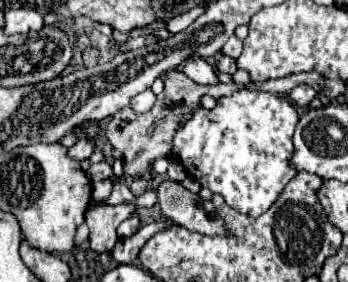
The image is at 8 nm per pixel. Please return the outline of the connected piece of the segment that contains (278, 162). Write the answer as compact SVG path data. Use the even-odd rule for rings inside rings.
M243 89L231 97L221 97L213 111L207 111L207 109L195 111L195 115L177 129L173 137L171 155L185 167L189 177L197 179L201 185L209 187L213 193L223 195L229 207L249 217L259 217L275 203L283 187L297 173L297 169L289 165L289 159L293 155L291 137L293 137L297 121L299 121L297 109L289 101L273 93Z

